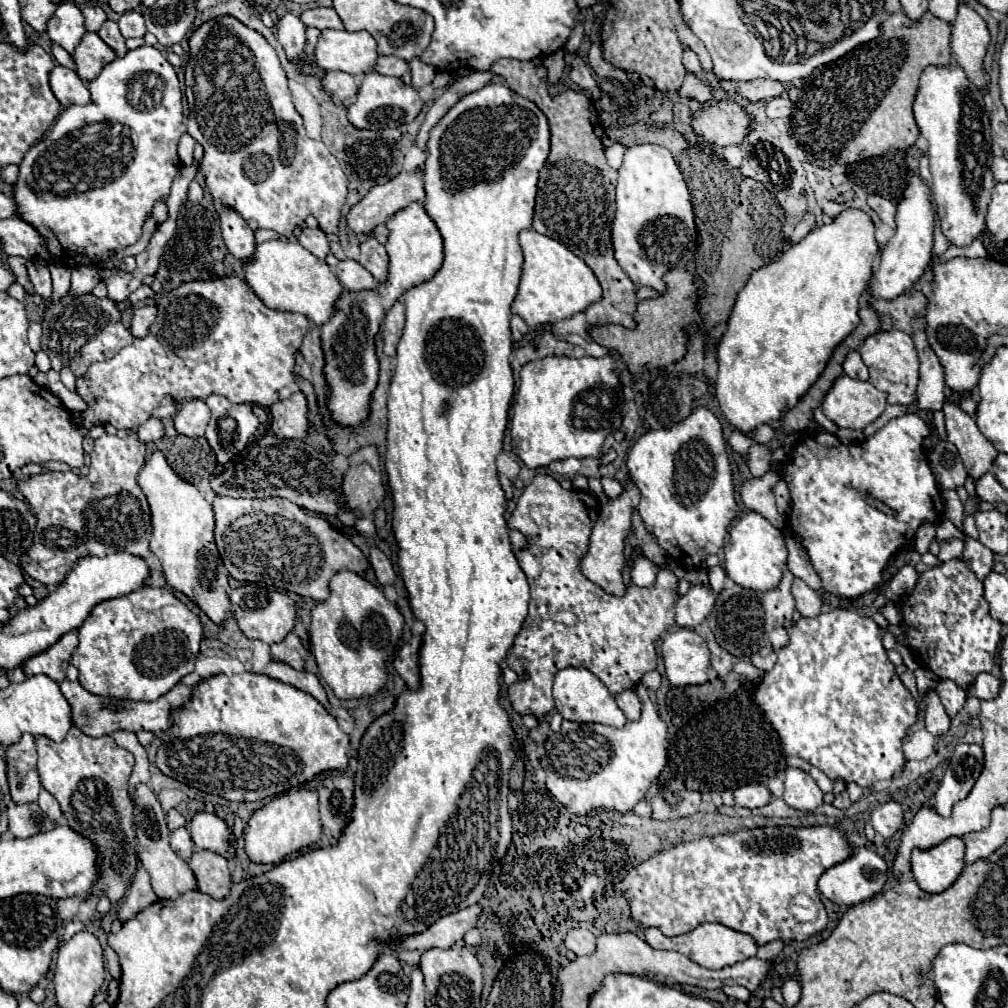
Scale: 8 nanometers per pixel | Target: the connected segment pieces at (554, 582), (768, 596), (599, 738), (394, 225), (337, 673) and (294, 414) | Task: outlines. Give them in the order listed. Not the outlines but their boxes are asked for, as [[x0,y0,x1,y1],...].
[[508,474,680,720],[708,572,794,660],[542,684,668,816],[322,202,444,426],[310,570,404,700],[270,392,308,440]]

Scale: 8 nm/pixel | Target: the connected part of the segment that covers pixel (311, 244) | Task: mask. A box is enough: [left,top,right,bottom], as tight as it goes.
[298,228,330,260]

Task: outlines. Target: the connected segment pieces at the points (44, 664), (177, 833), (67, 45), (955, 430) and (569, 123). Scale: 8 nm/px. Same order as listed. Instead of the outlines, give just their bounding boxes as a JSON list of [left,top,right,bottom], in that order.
[[24,632,78,682],[170,828,194,860],[46,2,86,52],[942,402,998,480],[490,60,636,328]]

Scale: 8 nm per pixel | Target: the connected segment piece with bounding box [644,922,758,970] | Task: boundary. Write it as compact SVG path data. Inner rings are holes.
M704 922L704 924L698 924L692 932L686 932L686 934L680 934L680 936L664 936L658 928L648 928L644 930L644 936L646 936L646 942L652 946L652 948L660 948L660 950L678 950L682 954L686 954L690 960L694 960L696 964L704 966L704 968L710 968L710 970L720 970L728 964L736 964L736 962L742 962L746 958L752 958L756 956L756 950L758 950L758 944L756 940L752 940L752 936L744 934L744 932L736 932L724 924L718 924L718 922Z

